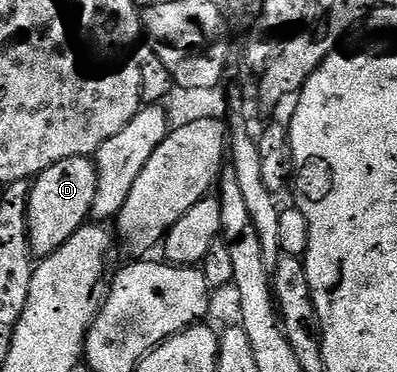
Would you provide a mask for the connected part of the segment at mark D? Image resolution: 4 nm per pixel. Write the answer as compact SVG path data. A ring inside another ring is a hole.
M69 158L52 164L43 174L33 179L28 195L28 240L35 259L47 258L60 248L74 233L87 225L92 200L96 200L98 169L90 158Z

